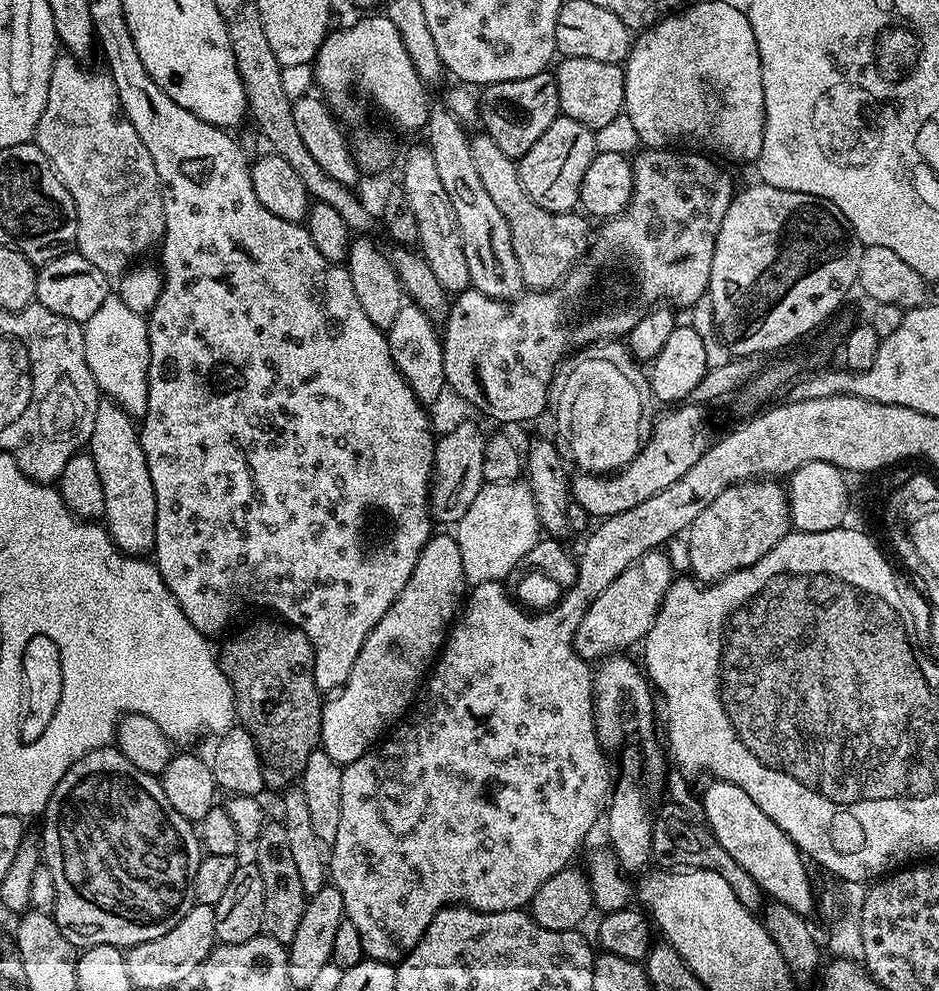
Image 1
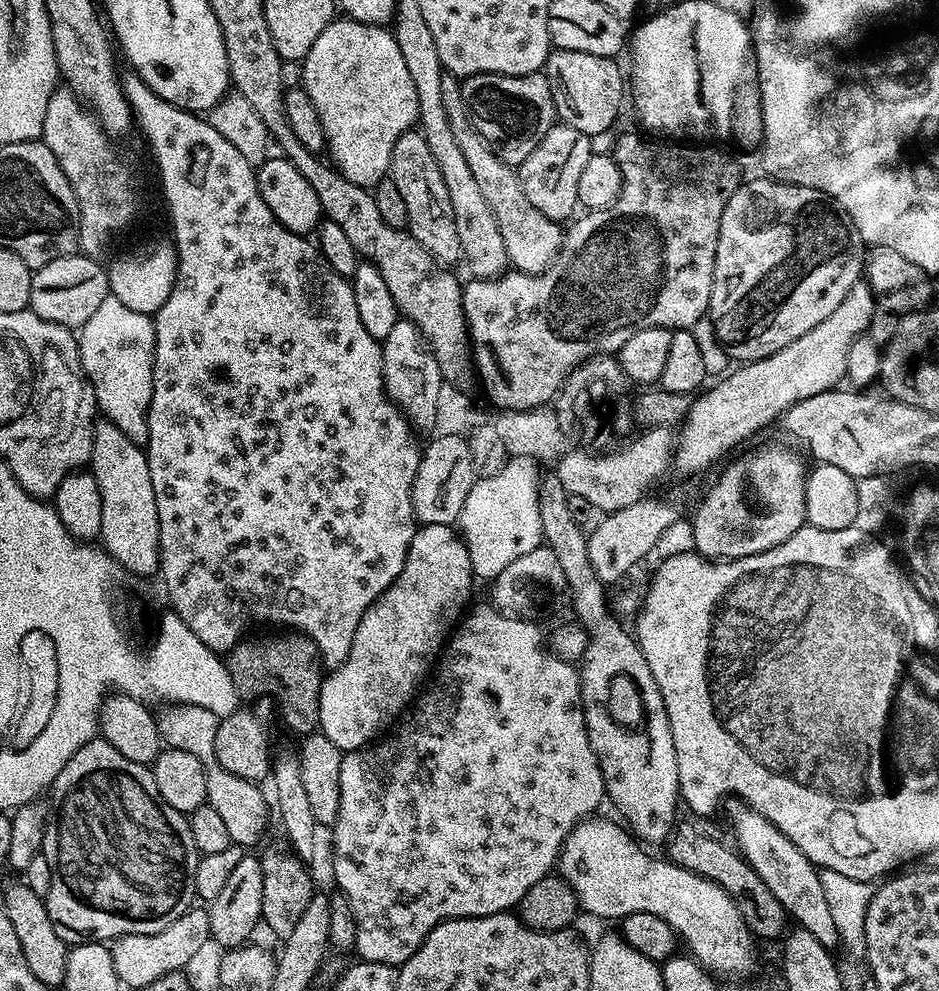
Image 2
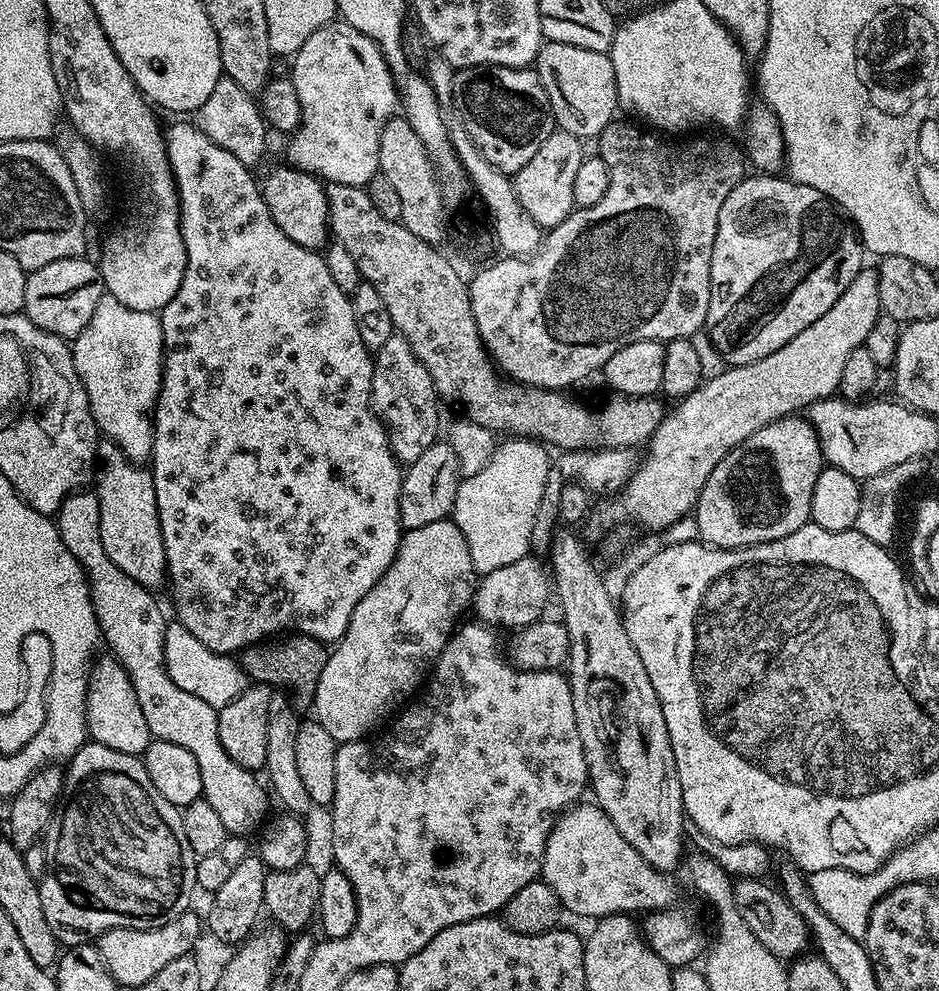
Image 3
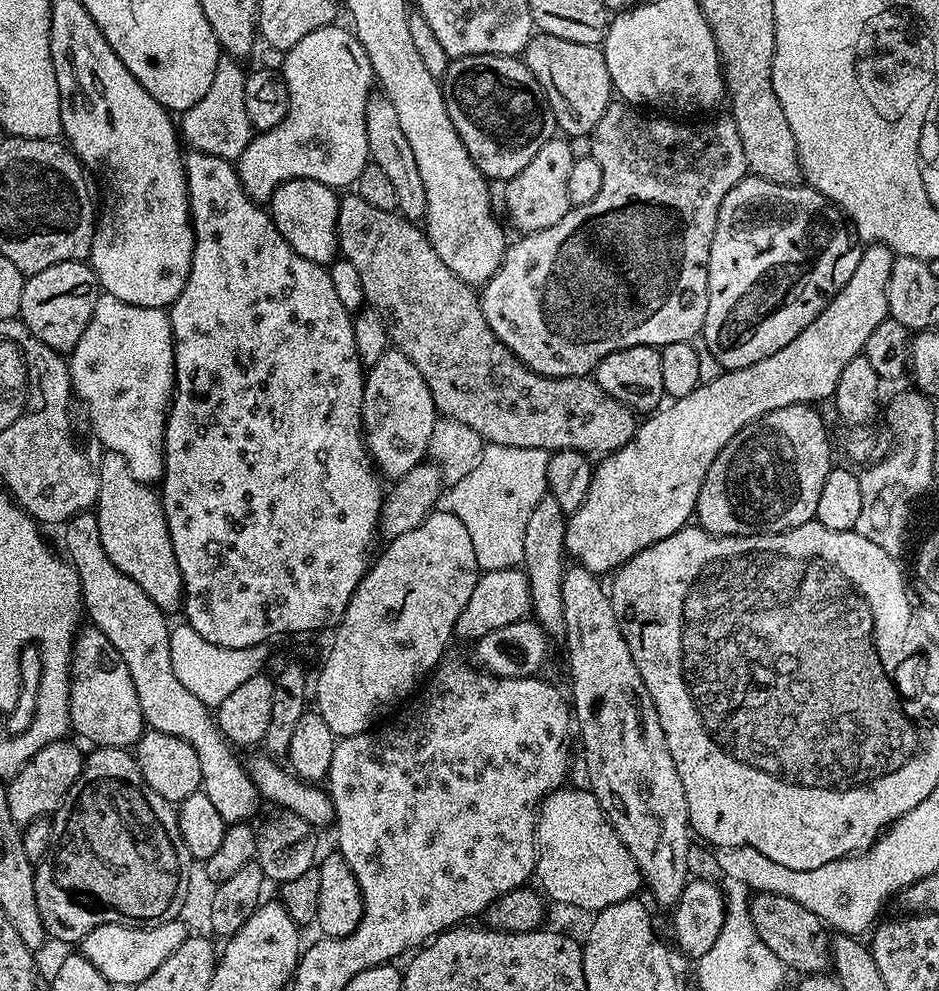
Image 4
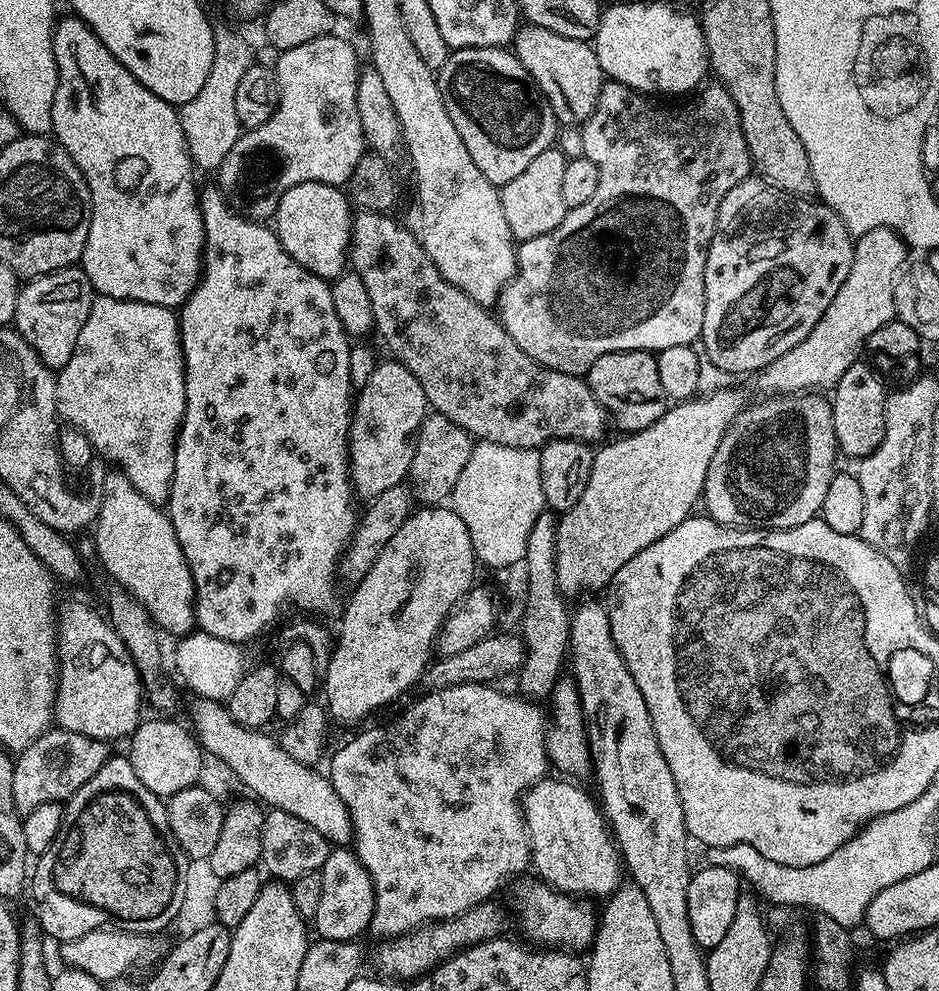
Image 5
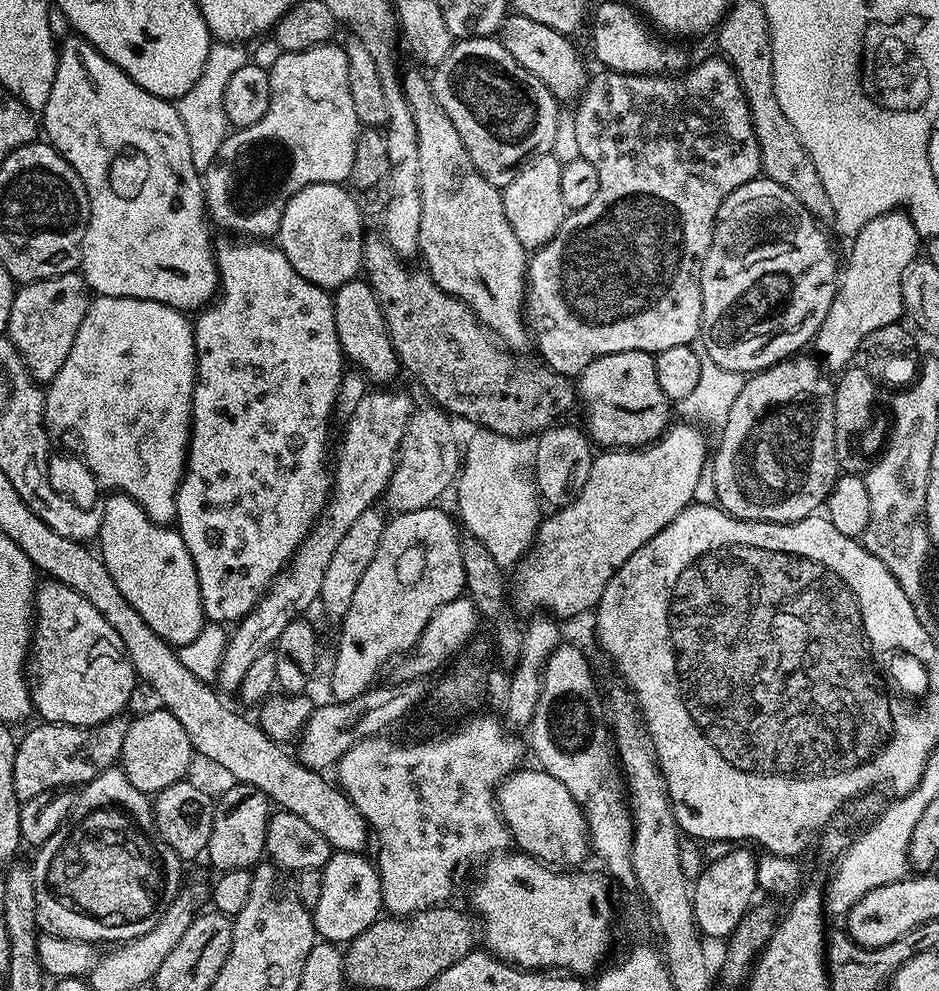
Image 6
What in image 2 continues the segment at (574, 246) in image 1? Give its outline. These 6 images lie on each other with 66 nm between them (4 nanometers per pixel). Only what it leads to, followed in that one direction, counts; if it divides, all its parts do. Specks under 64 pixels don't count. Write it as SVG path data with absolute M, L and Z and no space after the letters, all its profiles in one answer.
M452 72L442 74L442 106L446 108L446 118L450 120L450 131L454 134L456 145L466 158L466 166L482 198L486 198L486 206L490 206L490 214L494 214L494 222L502 234L502 243L506 246L508 263L518 272L545 272L560 250L563 240L561 225L540 210L535 209L526 198L526 190L522 190L519 171L513 165L502 162L494 150L486 143L486 138L474 130L474 122L468 120L468 111L462 102L461 81Z

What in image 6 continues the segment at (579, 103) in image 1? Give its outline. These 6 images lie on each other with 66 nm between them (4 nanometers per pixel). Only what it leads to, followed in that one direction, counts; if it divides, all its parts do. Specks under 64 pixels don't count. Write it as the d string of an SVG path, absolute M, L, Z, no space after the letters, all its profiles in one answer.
M519 14L505 16L501 24L498 39L506 51L534 78L538 78L550 90L550 94L556 97L557 101L572 100L579 101L580 95L584 93L584 87L588 85L590 71L584 65L580 52L571 44L569 37L563 32L554 30L549 24L534 22L534 18L526 18Z

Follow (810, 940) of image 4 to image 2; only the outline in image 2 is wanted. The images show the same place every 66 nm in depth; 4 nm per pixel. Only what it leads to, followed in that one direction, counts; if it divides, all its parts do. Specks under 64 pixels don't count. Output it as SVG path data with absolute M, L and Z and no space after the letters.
M677 827L668 837L666 847L668 847L667 859L672 863L694 874L704 876L708 880L713 880L726 890L734 906L738 906L738 914L742 914L753 937L761 941L762 939L779 941L785 935L784 923L789 923L790 917L784 911L782 902L778 902L778 898L774 898L774 894L766 890L766 882L762 882L762 878L754 874L754 870L747 864L744 857L733 851L729 845L728 849L722 841L715 840L712 836L703 836L696 828Z

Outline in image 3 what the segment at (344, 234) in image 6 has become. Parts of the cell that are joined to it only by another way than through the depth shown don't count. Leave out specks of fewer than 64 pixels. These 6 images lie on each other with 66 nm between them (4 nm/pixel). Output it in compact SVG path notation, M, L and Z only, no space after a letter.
M283 167L274 169L265 180L262 180L266 206L274 222L278 222L278 230L282 230L282 234L286 234L290 242L298 242L298 246L306 246L313 250L323 249L330 240L324 184L320 177L304 172L301 168Z

